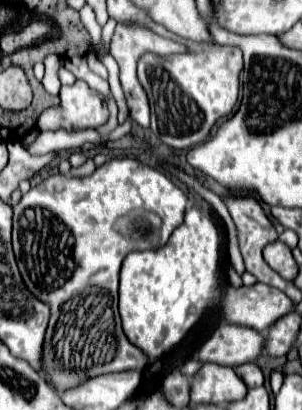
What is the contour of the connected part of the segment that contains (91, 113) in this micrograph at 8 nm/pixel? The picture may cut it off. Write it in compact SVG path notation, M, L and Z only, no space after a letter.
M75 81L73 85L61 87L61 105L43 111L37 125L41 131L85 129L101 127L107 123L107 119L109 111L103 101L103 95L93 91L85 81Z

